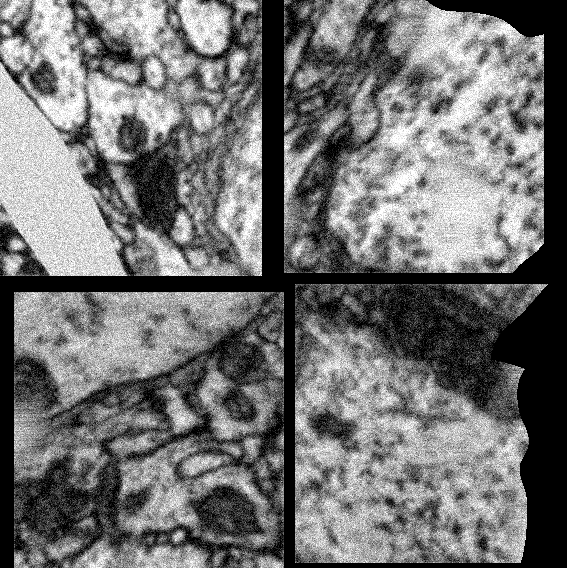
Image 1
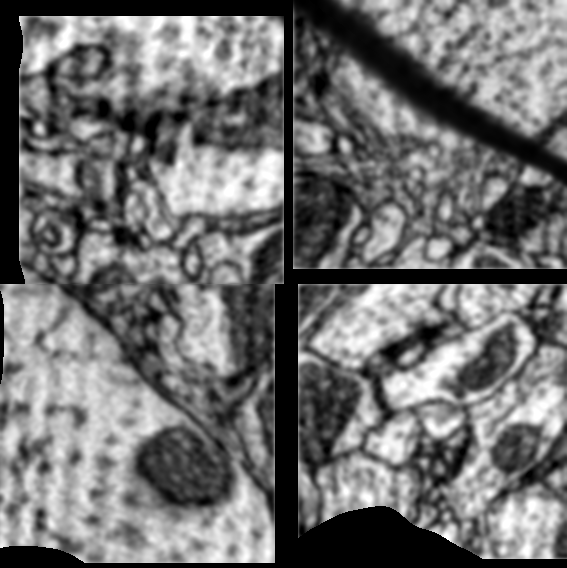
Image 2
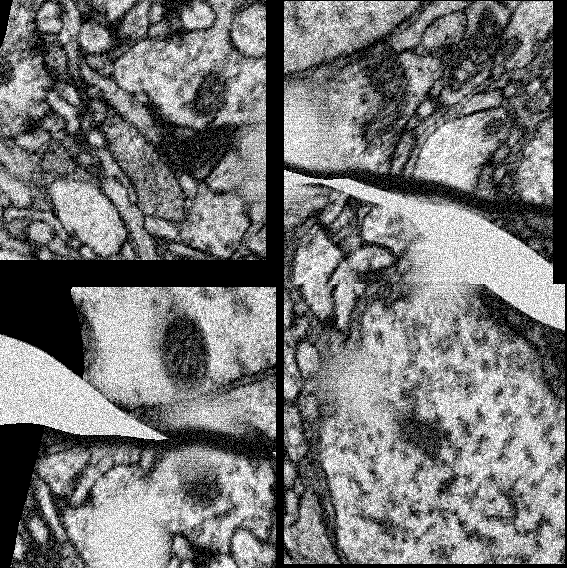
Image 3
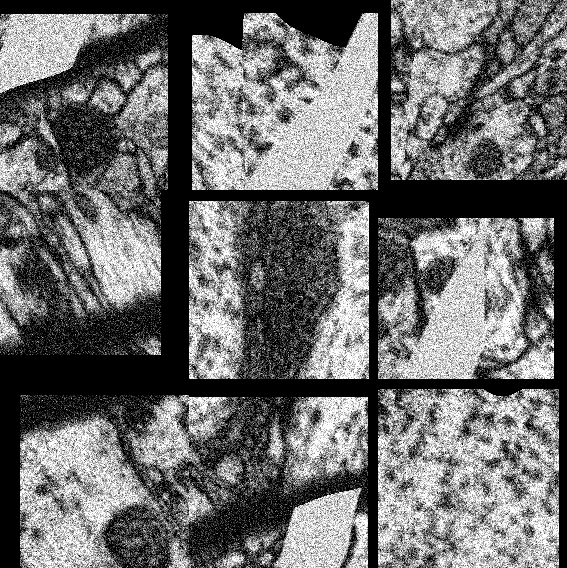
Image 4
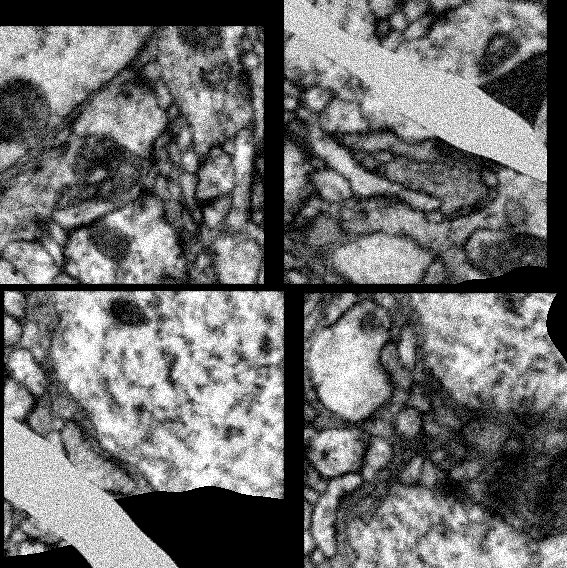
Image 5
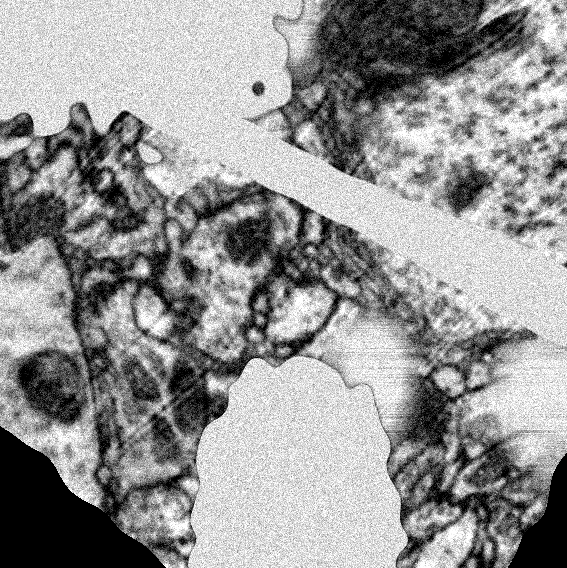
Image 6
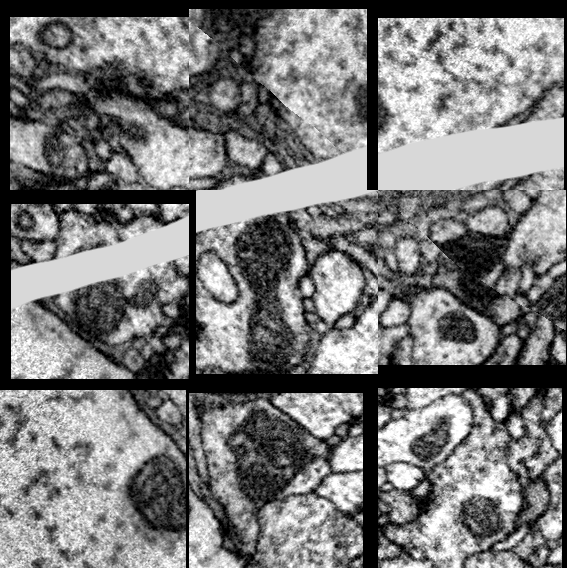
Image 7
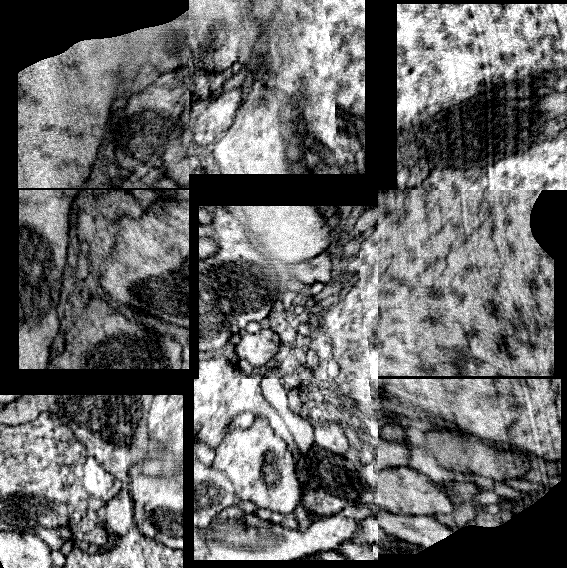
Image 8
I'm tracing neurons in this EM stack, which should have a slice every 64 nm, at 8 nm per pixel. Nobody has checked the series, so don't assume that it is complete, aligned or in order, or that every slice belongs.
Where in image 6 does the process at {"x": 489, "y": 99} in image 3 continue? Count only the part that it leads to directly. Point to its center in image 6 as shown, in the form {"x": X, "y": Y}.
{"x": 131, "y": 129}

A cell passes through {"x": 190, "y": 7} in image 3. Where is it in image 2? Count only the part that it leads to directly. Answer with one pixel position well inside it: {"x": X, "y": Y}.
{"x": 436, "y": 249}

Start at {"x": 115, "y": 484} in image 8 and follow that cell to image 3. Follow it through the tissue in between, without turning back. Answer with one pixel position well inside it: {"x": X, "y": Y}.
{"x": 207, "y": 497}

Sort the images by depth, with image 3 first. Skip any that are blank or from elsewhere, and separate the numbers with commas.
3, 5, 4, 6, 1, 7, 2, 8

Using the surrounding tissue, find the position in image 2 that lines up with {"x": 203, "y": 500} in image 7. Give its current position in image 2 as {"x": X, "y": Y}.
{"x": 244, "y": 467}

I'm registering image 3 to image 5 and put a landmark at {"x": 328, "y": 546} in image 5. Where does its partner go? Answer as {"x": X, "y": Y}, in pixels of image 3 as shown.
{"x": 340, "y": 315}

